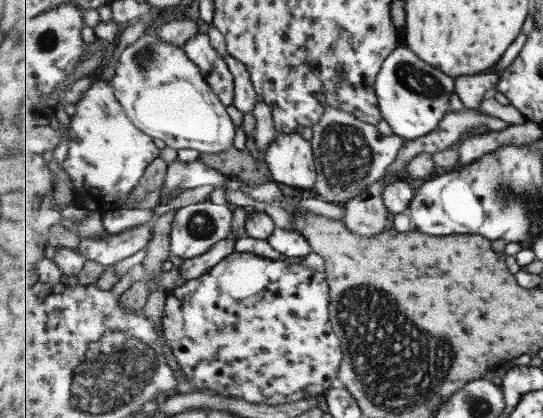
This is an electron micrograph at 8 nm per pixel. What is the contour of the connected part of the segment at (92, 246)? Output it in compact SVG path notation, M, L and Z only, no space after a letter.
M155 220L125 230L120 234L112 234L111 237L101 239L82 238L75 250L87 256L87 260L95 260L106 266L113 266L121 259L127 259L147 248L154 233Z

